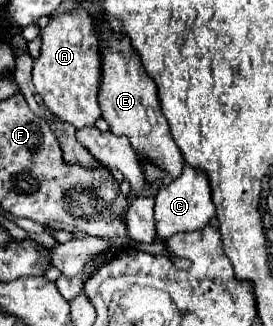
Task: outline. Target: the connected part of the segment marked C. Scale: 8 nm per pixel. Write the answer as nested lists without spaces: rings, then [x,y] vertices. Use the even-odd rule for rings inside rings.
[[[183,166],[181,176],[165,184],[155,198],[155,226],[157,236],[155,242],[165,242],[177,232],[189,232],[199,230],[201,226],[207,226],[209,220],[215,216],[213,200],[209,198],[209,180],[201,170],[193,170],[193,166]]]

